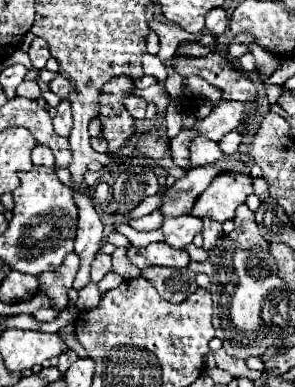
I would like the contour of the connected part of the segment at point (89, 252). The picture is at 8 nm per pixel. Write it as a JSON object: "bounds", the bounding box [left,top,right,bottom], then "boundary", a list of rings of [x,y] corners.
{"bounds":[74,192,104,290],"boundary":[[[74,192],[74,202],[78,206],[78,236],[74,240],[74,252],[80,256],[80,270],[74,278],[74,288],[82,290],[90,282],[90,264],[102,244],[104,224],[88,196]]]}

